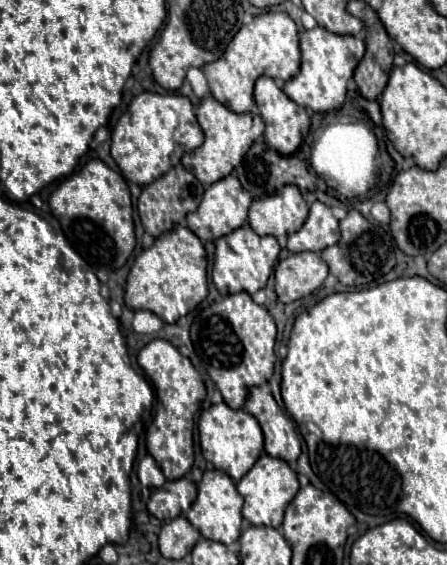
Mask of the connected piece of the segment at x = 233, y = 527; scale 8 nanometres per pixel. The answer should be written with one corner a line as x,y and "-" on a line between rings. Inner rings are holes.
210,469
210,471
204,471
202,481
198,483
198,497
196,497
194,505
190,507
190,511
186,513
186,517
194,525
194,529
198,529
206,539
230,545
230,543
238,541
238,537
240,537
242,503
244,503
244,499
236,491
236,483
232,481
232,477
218,469

